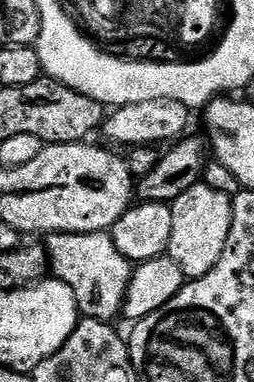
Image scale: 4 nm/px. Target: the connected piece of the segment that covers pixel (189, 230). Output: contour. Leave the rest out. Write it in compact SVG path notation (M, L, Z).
M199 184L188 188L184 196L180 196L170 206L172 212L172 240L168 257L181 268L187 279L203 278L220 260L224 252L224 244L228 244L228 232L232 228L231 195L216 192L216 188L208 188Z

